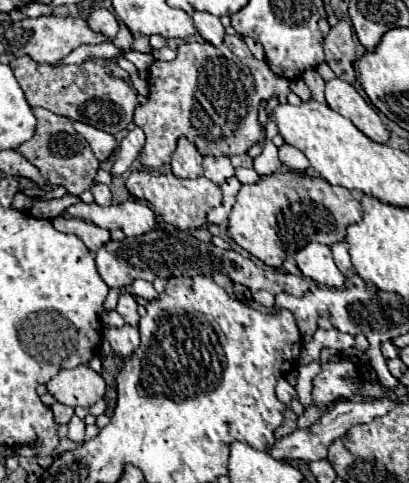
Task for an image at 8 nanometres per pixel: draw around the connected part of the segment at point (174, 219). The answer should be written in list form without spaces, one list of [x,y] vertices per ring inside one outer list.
[[[133,171],[127,177],[127,189],[131,195],[139,197],[139,199],[147,199],[153,207],[153,211],[157,211],[167,223],[175,225],[177,229],[199,229],[203,225],[207,225],[207,213],[213,207],[219,207],[223,201],[221,189],[219,185],[211,183],[205,177],[197,177],[197,179],[175,179],[175,175],[165,175],[165,173],[155,173],[155,171]]]

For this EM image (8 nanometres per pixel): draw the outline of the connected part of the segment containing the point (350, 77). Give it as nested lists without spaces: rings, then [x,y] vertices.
[[[339,19],[335,27],[331,27],[325,37],[325,63],[333,69],[333,73],[347,83],[355,83],[355,43],[351,27]]]

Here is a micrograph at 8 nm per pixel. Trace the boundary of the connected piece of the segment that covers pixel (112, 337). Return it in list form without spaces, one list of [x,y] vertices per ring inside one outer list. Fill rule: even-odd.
[[[123,325],[123,327],[105,327],[105,337],[113,349],[115,355],[127,359],[137,347],[139,347],[139,329],[131,327],[131,325]]]

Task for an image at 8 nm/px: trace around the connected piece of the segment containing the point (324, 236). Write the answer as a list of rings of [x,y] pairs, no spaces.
[[[281,169],[269,177],[261,177],[255,185],[239,189],[229,215],[227,235],[265,265],[279,269],[281,261],[311,241],[323,245],[343,241],[347,227],[359,223],[361,215],[359,199],[345,187],[333,187],[319,175],[297,177],[289,169]]]

